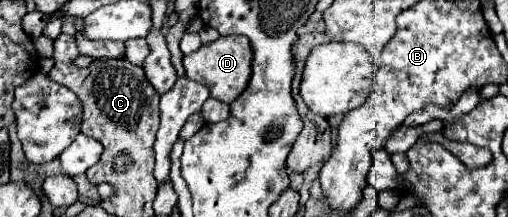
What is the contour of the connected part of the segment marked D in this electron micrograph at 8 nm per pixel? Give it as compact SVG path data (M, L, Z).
M227 35L219 37L213 43L201 45L195 53L183 57L185 75L197 83L209 87L211 97L223 103L233 103L247 87L251 79L251 45L249 39L243 35Z

